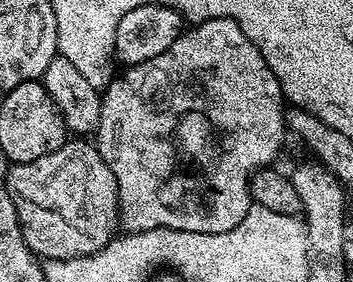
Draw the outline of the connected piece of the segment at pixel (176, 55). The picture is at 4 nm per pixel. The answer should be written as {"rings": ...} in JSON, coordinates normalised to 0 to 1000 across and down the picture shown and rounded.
{"rings":[[[598,67],[527,99],[510,131],[462,181],[462,195],[439,195],[439,209],[416,209],[391,230],[368,230],[351,252],[317,277],[286,330],[286,390],[280,436],[269,461],[269,511],[292,578],[314,592],[331,652],[331,748],[337,798],[354,826],[402,826],[431,812],[465,812],[482,791],[507,791],[518,819],[555,826],[649,823],[688,784],[705,748],[711,702],[705,695],[705,635],[731,592],[762,592],[776,582],[796,511],[813,489],[807,387],[796,301],[779,280],[768,238],[734,195],[722,152],[688,124],[688,110],[654,67]]]}

